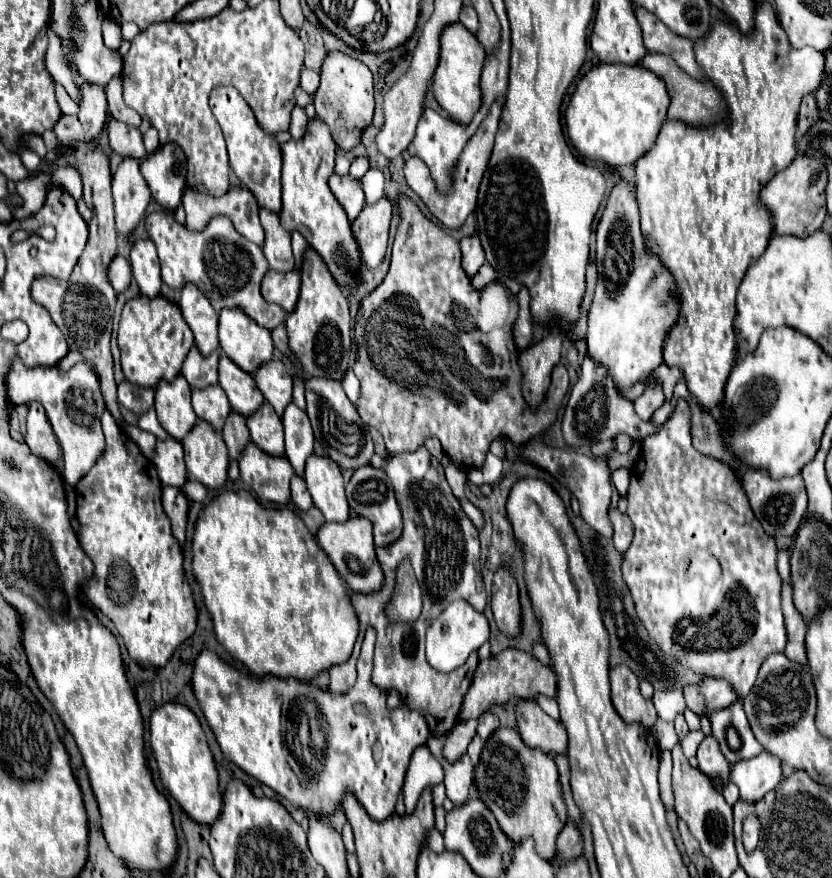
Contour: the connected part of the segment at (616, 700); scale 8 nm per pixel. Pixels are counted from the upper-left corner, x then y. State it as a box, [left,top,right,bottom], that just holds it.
[610,665,656,727]

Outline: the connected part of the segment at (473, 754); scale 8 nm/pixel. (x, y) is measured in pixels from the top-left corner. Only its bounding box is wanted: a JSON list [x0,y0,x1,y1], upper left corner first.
[468,735,482,769]

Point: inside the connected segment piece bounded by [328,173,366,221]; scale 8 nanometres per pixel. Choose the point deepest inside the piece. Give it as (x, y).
(348, 191)

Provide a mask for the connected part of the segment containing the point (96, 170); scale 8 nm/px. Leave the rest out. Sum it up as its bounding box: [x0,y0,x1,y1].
[30,143,126,429]

